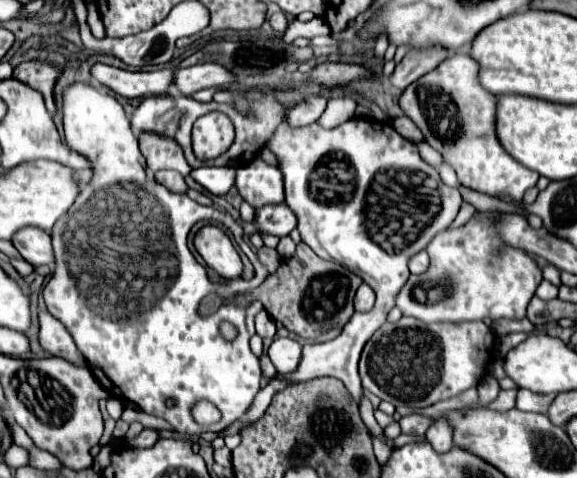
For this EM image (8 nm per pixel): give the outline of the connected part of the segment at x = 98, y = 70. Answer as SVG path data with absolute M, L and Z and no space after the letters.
M95 64L91 70L93 78L103 86L111 88L115 94L125 98L147 98L157 94L167 94L173 86L173 70L155 70L155 72L129 72L117 70L113 66Z

